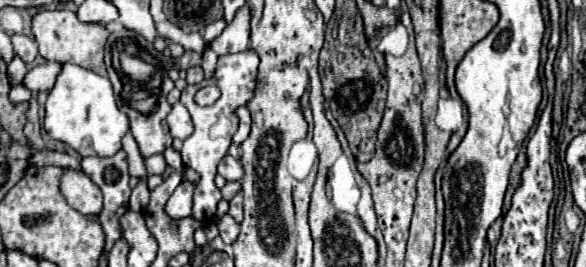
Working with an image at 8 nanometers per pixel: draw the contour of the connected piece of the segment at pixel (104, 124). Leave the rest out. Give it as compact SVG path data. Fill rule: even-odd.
M63 63L55 87L45 105L45 131L51 139L63 141L81 157L111 157L121 149L121 137L129 129L129 119L117 109L113 89L107 77L95 75L75 63ZM89 127L89 135L87 135Z

